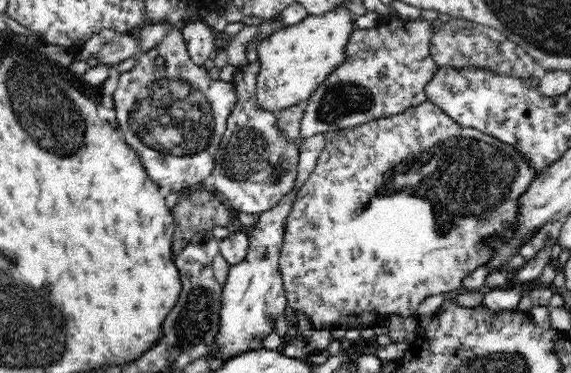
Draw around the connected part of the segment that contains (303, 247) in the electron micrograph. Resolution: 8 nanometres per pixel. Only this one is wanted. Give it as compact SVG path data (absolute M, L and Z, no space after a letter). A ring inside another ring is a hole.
M426 100L421 105L410 106L402 114L374 119L364 125L329 131L325 135L326 147L318 157L310 178L294 195L292 211L284 223L281 255L279 258L282 281L286 286L286 298L294 311L303 311L312 329L343 332L349 329L374 328L390 316L416 316L420 303L426 298L440 294L456 294L462 291L462 279L474 269L489 263L493 251L487 245L488 237L512 239L513 228L519 223L519 202L523 194L537 179L536 169L526 160L522 151L512 144L502 142L496 136L471 127L462 127L452 116L436 104Z

